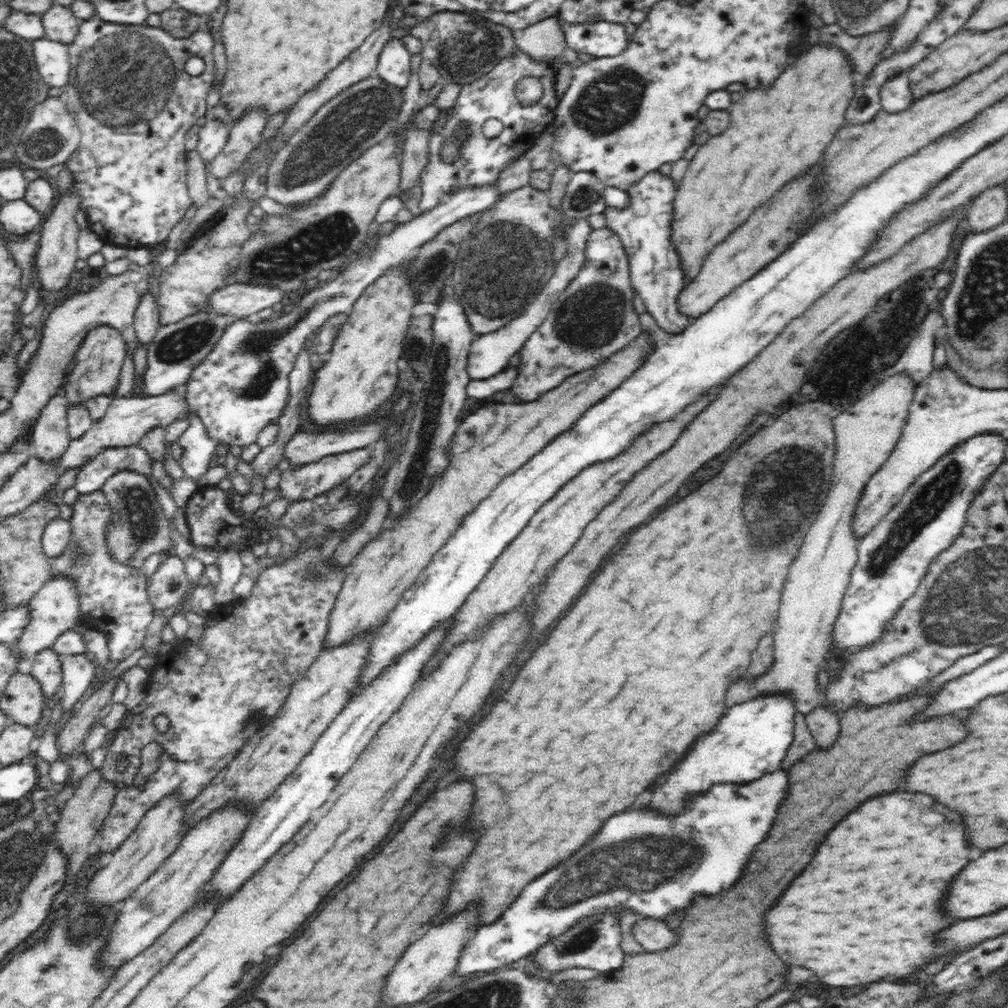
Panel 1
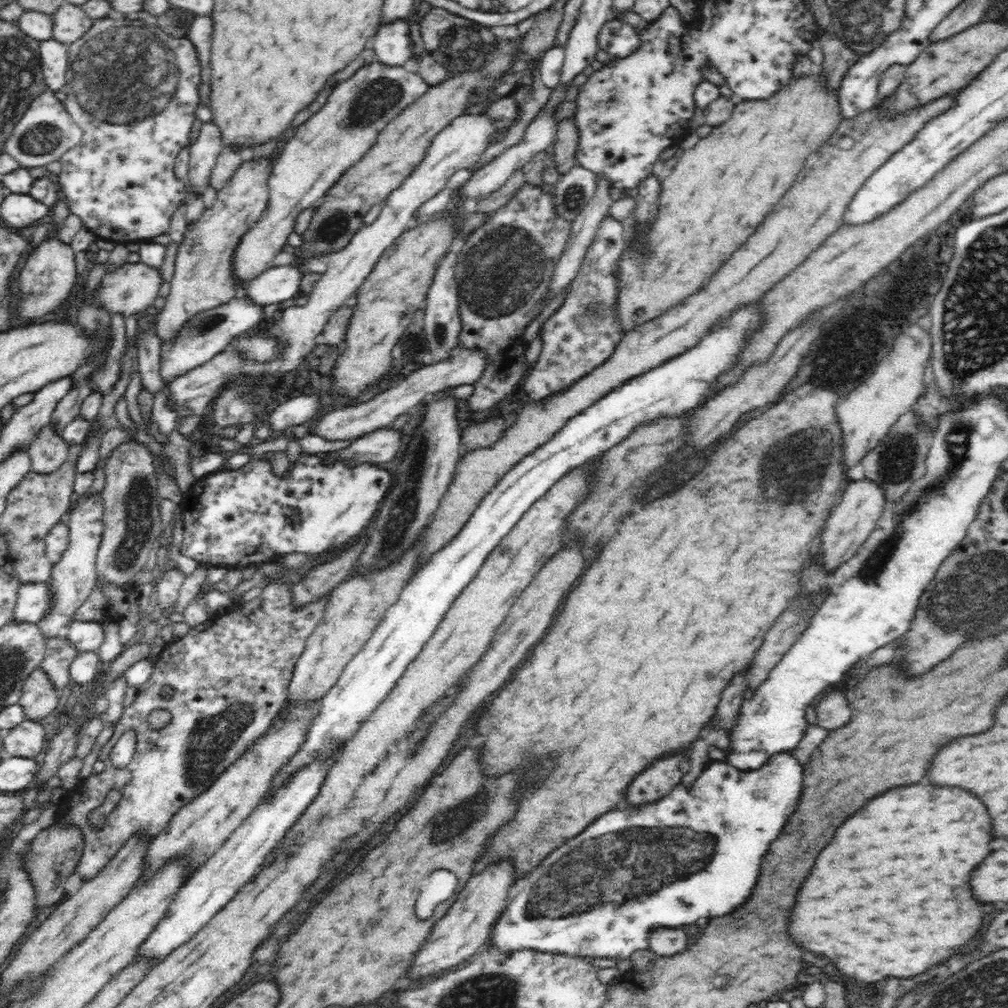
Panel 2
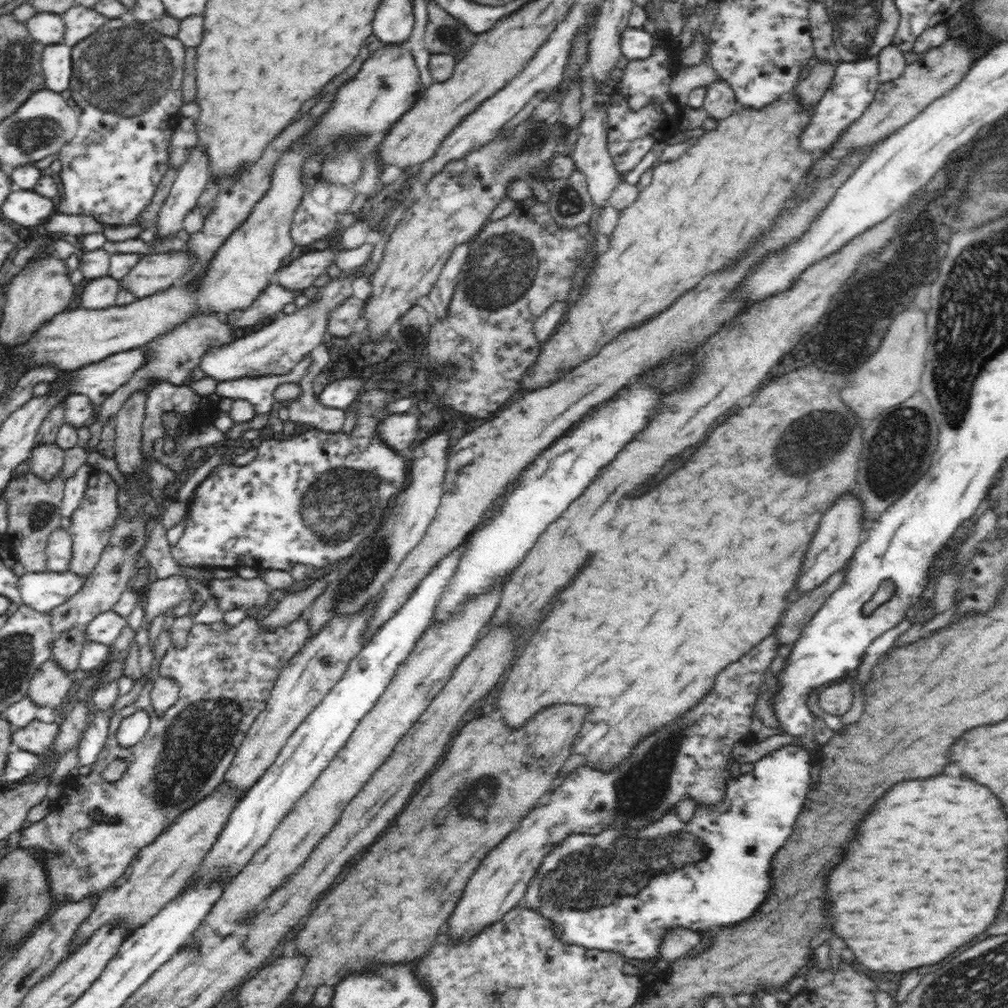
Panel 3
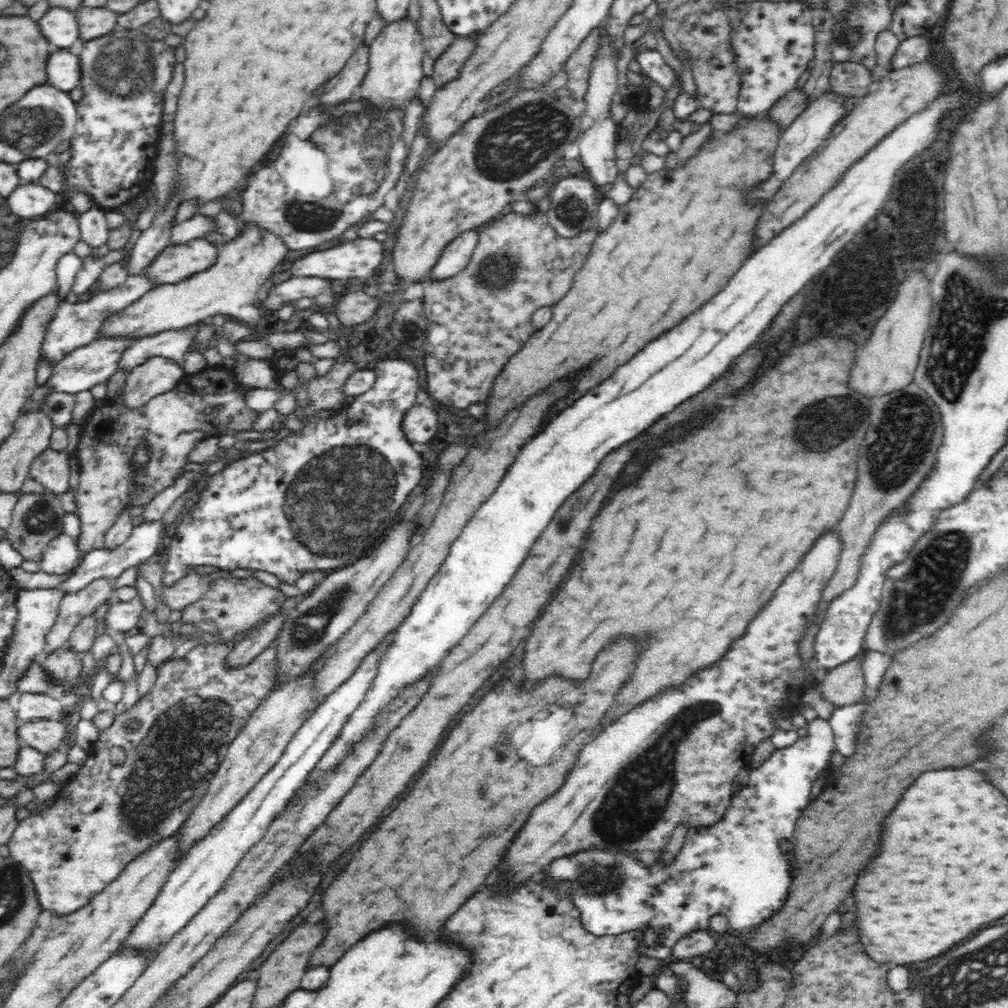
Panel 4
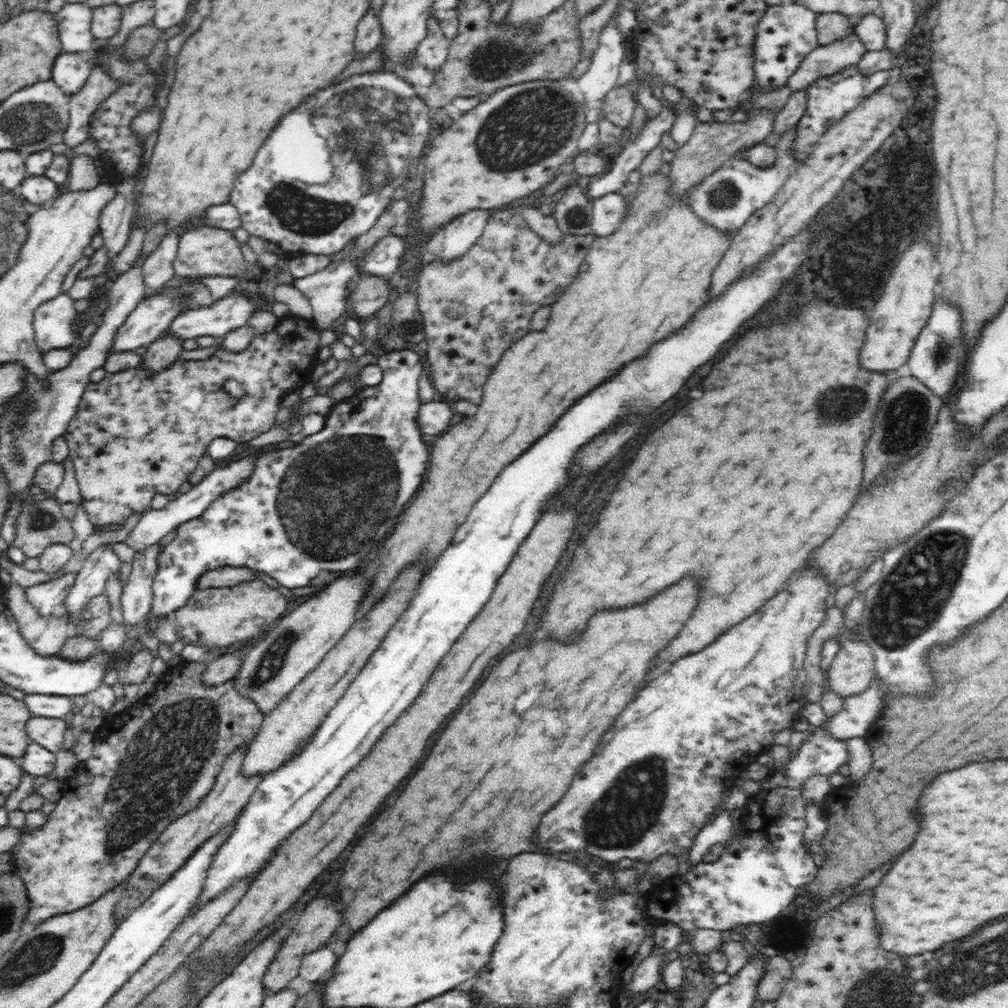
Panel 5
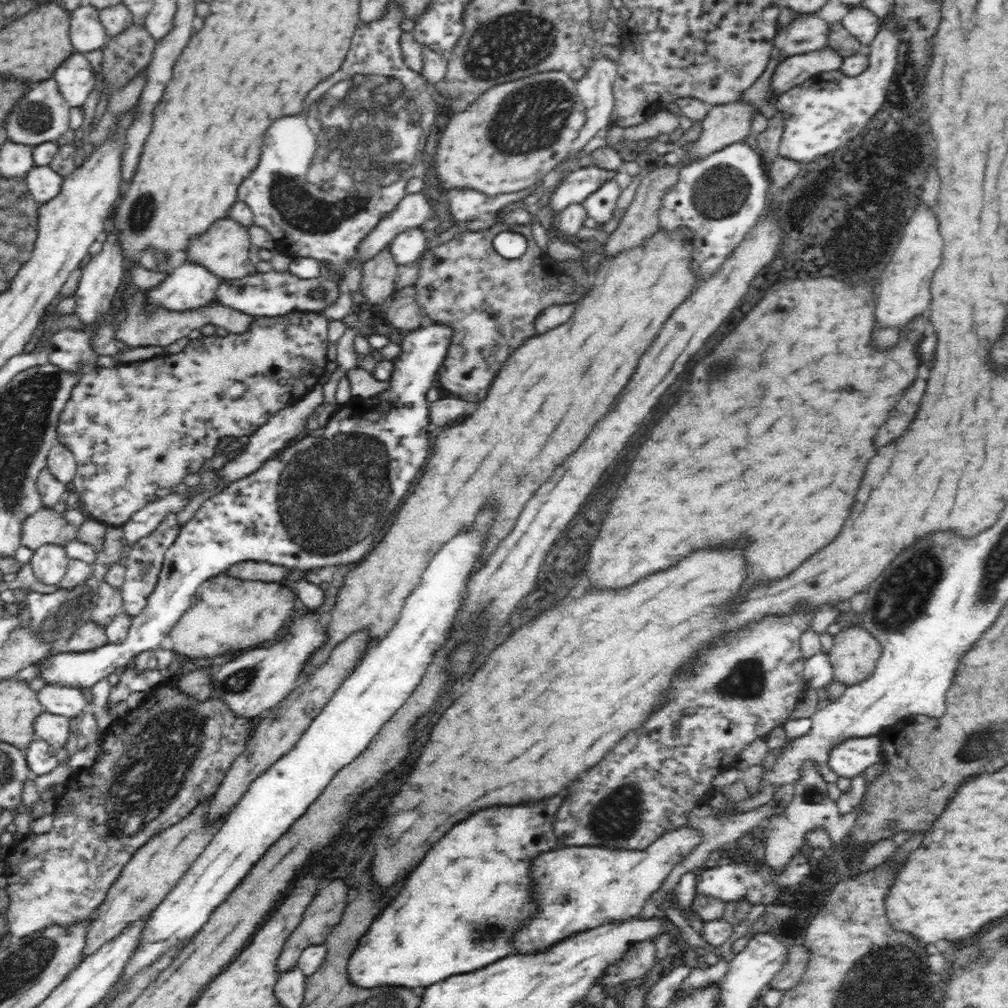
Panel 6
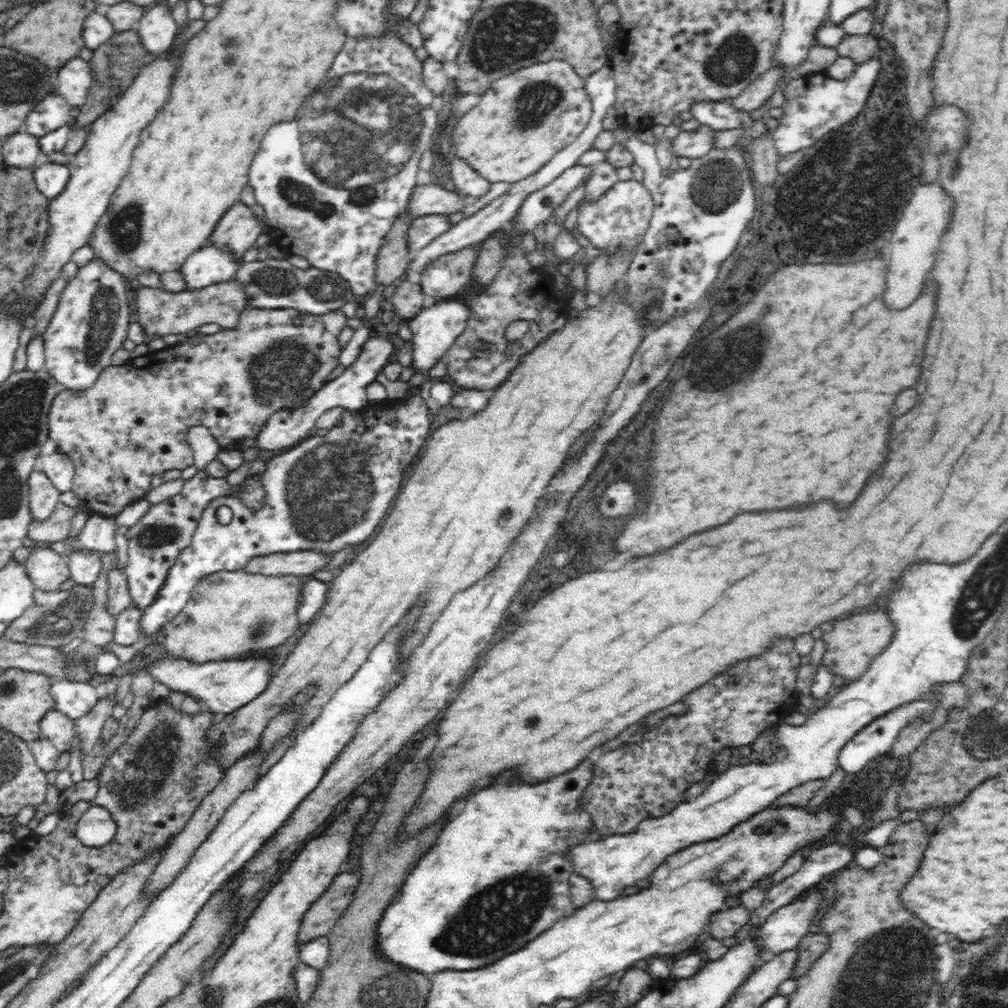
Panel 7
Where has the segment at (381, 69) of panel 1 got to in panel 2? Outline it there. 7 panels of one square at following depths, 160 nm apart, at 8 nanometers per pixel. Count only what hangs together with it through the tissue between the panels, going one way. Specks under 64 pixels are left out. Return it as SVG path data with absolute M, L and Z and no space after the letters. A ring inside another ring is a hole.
M406 20L380 26L370 45L376 53L376 60L391 68L404 68L413 58L413 42Z

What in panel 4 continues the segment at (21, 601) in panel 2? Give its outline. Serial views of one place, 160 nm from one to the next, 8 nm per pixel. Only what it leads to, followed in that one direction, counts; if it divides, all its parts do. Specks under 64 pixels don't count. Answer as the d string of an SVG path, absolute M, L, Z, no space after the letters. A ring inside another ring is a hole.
M162 520L143 523L134 527L132 536L121 546L113 550L94 550L90 554L83 556L79 562L68 572L66 578L62 578L56 588L64 591L64 594L72 594L86 588L92 581L98 579L117 579L122 573L132 572L138 565L150 559L156 554L156 549L160 543L165 542L165 530Z

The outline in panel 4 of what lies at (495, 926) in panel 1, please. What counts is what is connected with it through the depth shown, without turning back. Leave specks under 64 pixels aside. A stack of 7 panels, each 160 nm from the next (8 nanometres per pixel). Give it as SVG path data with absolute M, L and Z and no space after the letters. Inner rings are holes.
M818 717L807 725L809 733L806 737L787 747L775 749L758 768L750 770L744 785L732 796L730 806L718 823L710 824L708 828L689 828L682 848L670 864L661 858L665 848L651 867L646 867L627 851L592 847L553 860L547 866L548 877L552 882L568 880L575 886L571 901L580 912L584 929L599 937L638 930L643 933L639 955L664 959L671 956L672 948L685 935L694 931L710 931L710 920L714 916L726 917L729 930L743 931L758 927L780 911L784 902L788 902L798 868L795 868L792 852L784 854L778 844L791 840L797 820L810 804L810 786L818 774L828 768L835 749L832 727L828 721Z

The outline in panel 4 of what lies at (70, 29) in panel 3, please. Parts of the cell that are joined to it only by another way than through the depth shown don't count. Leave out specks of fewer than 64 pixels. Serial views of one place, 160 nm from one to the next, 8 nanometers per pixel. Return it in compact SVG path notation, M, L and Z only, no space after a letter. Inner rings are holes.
M80 7L75 11L78 38L83 42L108 34L118 26L118 14L106 7Z

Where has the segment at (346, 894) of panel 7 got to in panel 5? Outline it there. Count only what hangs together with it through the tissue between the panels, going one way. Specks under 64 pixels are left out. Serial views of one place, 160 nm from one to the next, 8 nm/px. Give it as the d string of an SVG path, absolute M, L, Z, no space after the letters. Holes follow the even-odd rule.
M318 898L310 902L306 906L306 910L295 919L290 932L284 938L285 942L281 945L280 952L276 954L275 959L268 966L263 978L263 985L267 990L267 994L277 993L282 989L286 989L286 986L299 976L302 959L326 946L342 920L342 914L336 910L336 906L334 906L334 902L330 898Z

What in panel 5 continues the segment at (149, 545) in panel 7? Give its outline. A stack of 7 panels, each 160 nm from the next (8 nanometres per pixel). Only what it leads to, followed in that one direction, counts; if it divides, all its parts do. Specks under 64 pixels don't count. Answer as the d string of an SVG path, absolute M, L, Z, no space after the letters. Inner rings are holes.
M154 544L144 552L136 553L128 582L120 598L124 624L129 627L142 624L151 612L153 580L157 572L160 546Z

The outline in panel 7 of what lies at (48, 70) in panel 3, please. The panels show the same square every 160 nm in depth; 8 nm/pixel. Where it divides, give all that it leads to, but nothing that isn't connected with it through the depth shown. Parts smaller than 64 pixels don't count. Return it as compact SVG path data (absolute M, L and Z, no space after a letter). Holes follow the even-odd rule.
M77 57L60 68L56 91L76 110L86 102L89 97L88 91L93 85L95 85L95 79L90 64Z

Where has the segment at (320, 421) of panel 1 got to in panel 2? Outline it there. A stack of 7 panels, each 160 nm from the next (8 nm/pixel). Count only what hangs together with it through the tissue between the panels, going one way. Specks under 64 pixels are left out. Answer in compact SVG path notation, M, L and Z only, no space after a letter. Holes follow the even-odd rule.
M442 216L406 229L382 254L374 270L356 292L356 305L344 334L345 347L339 350L331 370L332 394L344 399L356 399L360 392L380 382L380 378L390 370L392 349L410 326L414 313L420 308L420 301L427 298L437 270L436 262L451 250L454 236L456 230Z

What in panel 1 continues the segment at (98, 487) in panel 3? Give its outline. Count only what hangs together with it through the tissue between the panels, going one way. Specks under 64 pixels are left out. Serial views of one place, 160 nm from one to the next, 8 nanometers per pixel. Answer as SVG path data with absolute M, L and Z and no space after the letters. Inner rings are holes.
M53 577L36 593L28 604L28 624L16 638L16 653L20 657L34 657L44 649L50 649L59 636L80 623L78 583L72 577Z

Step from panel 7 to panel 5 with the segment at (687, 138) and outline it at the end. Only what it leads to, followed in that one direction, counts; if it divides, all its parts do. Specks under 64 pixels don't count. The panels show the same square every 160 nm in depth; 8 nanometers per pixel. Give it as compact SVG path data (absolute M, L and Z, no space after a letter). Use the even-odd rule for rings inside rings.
M861 14L848 15L848 27L850 27L848 36L829 45L812 49L792 76L789 76L787 87L794 91L804 89L820 77L835 75L846 66L858 64L868 51L858 33L855 32L855 26L862 17Z

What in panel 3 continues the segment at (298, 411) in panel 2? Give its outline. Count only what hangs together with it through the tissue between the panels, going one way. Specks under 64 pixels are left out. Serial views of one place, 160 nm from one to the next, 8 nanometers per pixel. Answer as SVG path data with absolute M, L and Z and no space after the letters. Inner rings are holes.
M345 377L339 381L332 380L316 398L320 404L328 408L347 410L356 400L360 388L362 380Z

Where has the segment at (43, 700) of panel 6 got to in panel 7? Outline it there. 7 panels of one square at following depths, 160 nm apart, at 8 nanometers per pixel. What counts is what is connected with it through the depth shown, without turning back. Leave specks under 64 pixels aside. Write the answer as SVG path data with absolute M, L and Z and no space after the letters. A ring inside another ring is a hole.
M54 679L51 687L52 699L56 703L55 709L73 721L88 714L92 706L98 702L101 693L101 688L68 679Z

